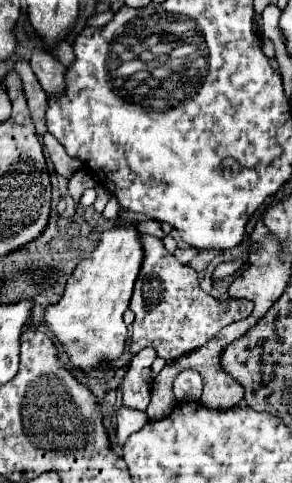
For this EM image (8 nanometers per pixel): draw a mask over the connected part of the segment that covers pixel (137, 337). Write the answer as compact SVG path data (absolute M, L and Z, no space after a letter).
M142 235L146 247L146 259L134 287L130 309L136 315L132 323L132 343L130 353L136 355L144 347L154 347L156 355L164 361L176 361L190 351L206 345L222 327L246 319L254 303L244 299L216 299L200 289L198 273L176 261L164 249L162 239L152 235Z

